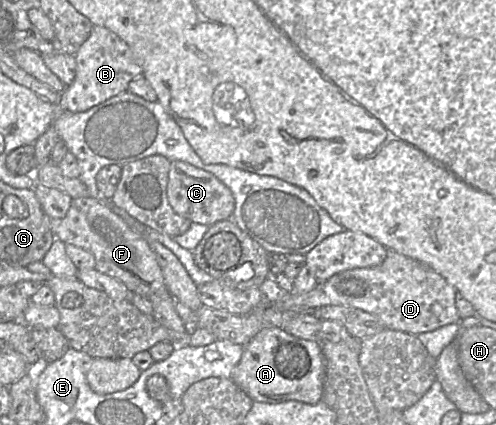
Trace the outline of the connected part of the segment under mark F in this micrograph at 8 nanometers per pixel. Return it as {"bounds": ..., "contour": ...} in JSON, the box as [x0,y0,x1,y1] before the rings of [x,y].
{"bounds":[50,196,167,297],"contour":[[[90,196],[73,198],[67,214],[63,218],[51,218],[50,226],[56,239],[63,241],[66,245],[71,244],[91,252],[95,257],[95,269],[120,280],[131,293],[151,297],[162,288],[167,289],[161,268],[147,239],[131,228],[101,200]]]}

